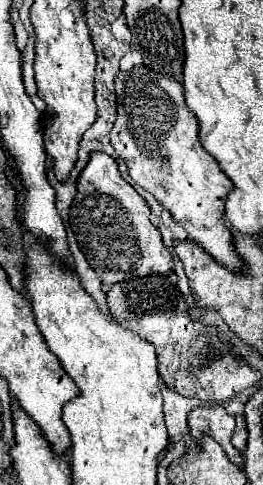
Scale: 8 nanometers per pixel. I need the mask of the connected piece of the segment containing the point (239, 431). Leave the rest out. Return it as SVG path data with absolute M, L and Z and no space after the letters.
M239 414L239 416L235 416L235 422L237 422L237 428L235 428L235 432L233 432L231 442L233 442L233 446L235 446L239 452L243 452L243 450L245 450L245 444L247 444L247 426L245 426L245 418Z

